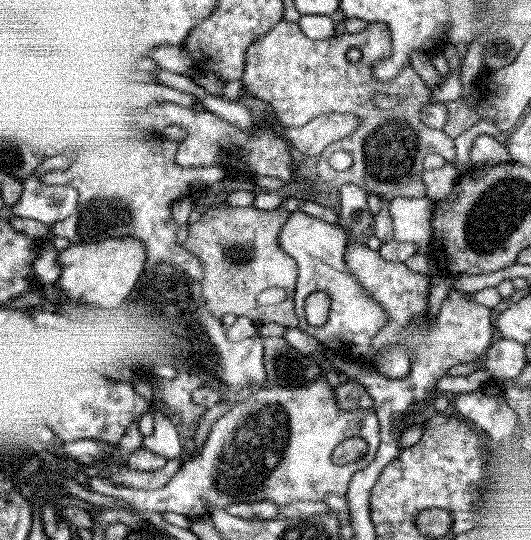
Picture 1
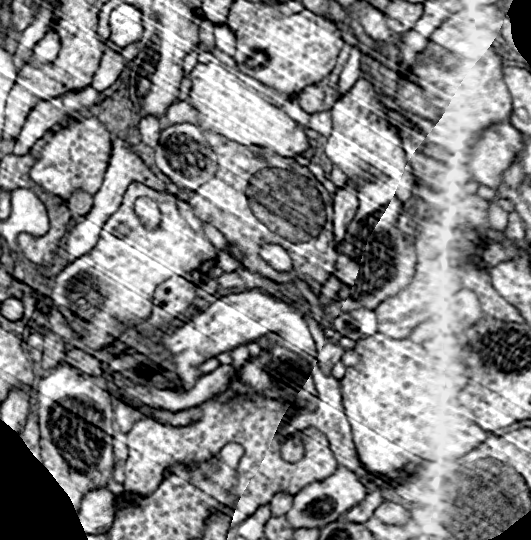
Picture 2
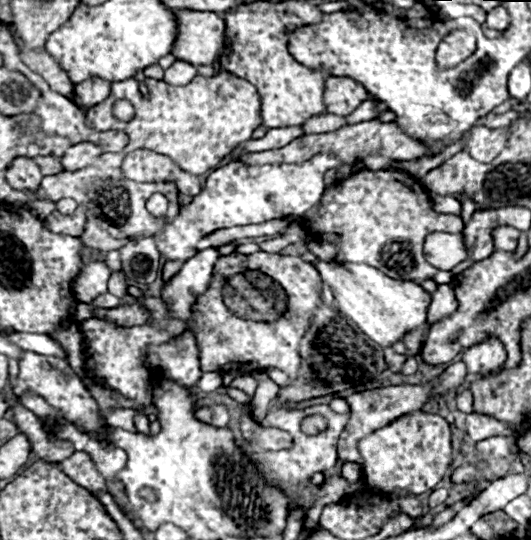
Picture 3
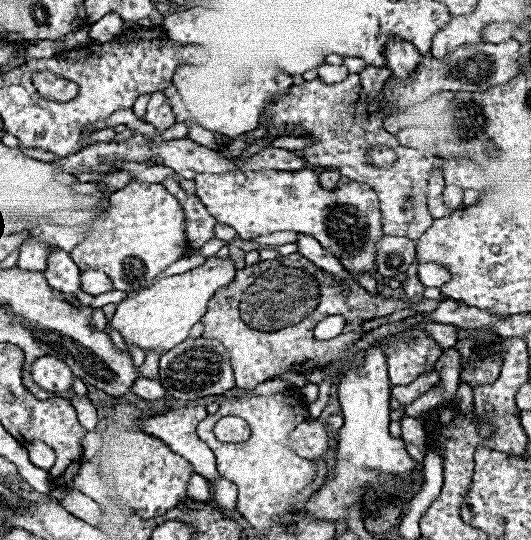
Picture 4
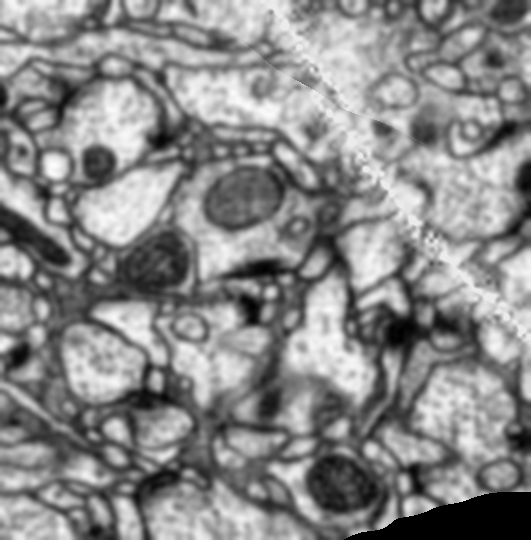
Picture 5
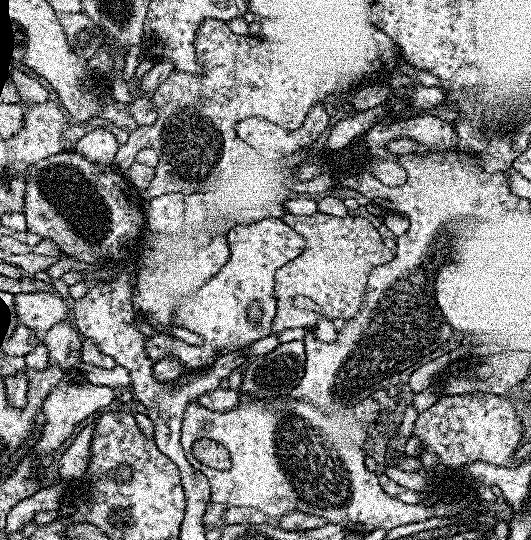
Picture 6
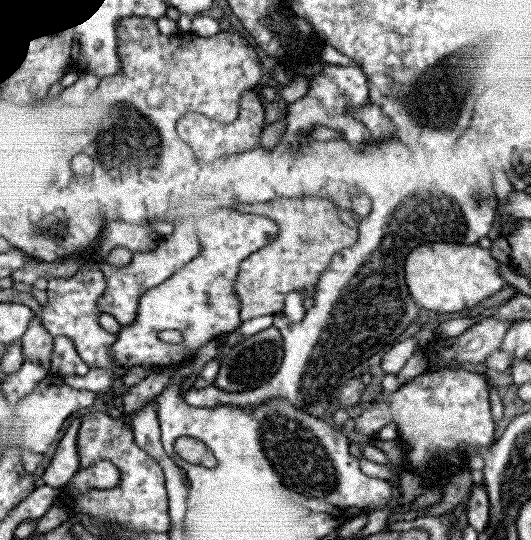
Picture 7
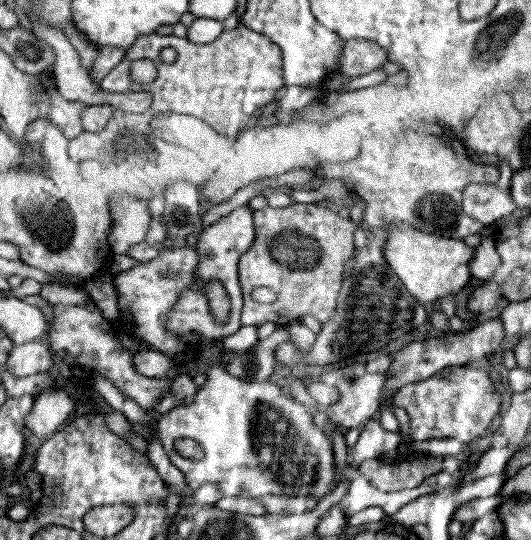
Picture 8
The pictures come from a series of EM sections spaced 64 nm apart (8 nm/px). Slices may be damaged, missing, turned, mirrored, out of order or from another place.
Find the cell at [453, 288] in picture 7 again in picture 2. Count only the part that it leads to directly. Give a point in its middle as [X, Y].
[225, 104]

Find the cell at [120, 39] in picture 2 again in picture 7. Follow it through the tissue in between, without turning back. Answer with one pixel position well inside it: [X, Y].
[527, 336]

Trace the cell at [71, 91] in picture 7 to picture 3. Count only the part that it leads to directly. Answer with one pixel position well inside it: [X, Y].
[93, 92]

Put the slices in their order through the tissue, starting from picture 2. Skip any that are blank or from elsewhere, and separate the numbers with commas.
2, 4, 5, 3, 8, 1, 6, 7

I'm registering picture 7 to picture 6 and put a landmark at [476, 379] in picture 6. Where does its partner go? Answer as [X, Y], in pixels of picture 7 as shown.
[451, 356]

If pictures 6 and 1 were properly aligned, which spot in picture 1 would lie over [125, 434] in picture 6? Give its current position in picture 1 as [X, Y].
[436, 438]

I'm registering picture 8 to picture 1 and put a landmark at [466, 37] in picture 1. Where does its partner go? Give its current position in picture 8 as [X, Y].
[56, 39]

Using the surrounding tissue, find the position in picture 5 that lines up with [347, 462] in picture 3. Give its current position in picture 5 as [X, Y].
[159, 368]

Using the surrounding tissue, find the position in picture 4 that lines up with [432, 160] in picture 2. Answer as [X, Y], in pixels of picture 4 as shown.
[279, 125]

